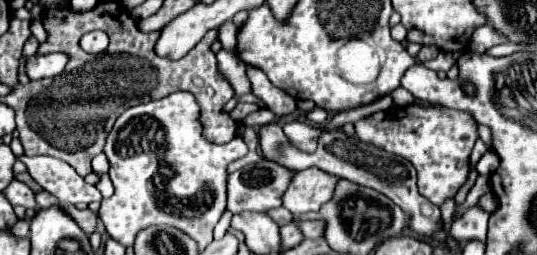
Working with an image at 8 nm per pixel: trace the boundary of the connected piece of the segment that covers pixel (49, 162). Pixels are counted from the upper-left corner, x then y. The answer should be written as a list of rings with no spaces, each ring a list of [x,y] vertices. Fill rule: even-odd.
[[[50,156],[17,157],[28,166],[28,174],[46,192],[52,192],[62,204],[90,204],[100,202],[102,194],[96,186],[86,184],[84,178],[66,162]]]

